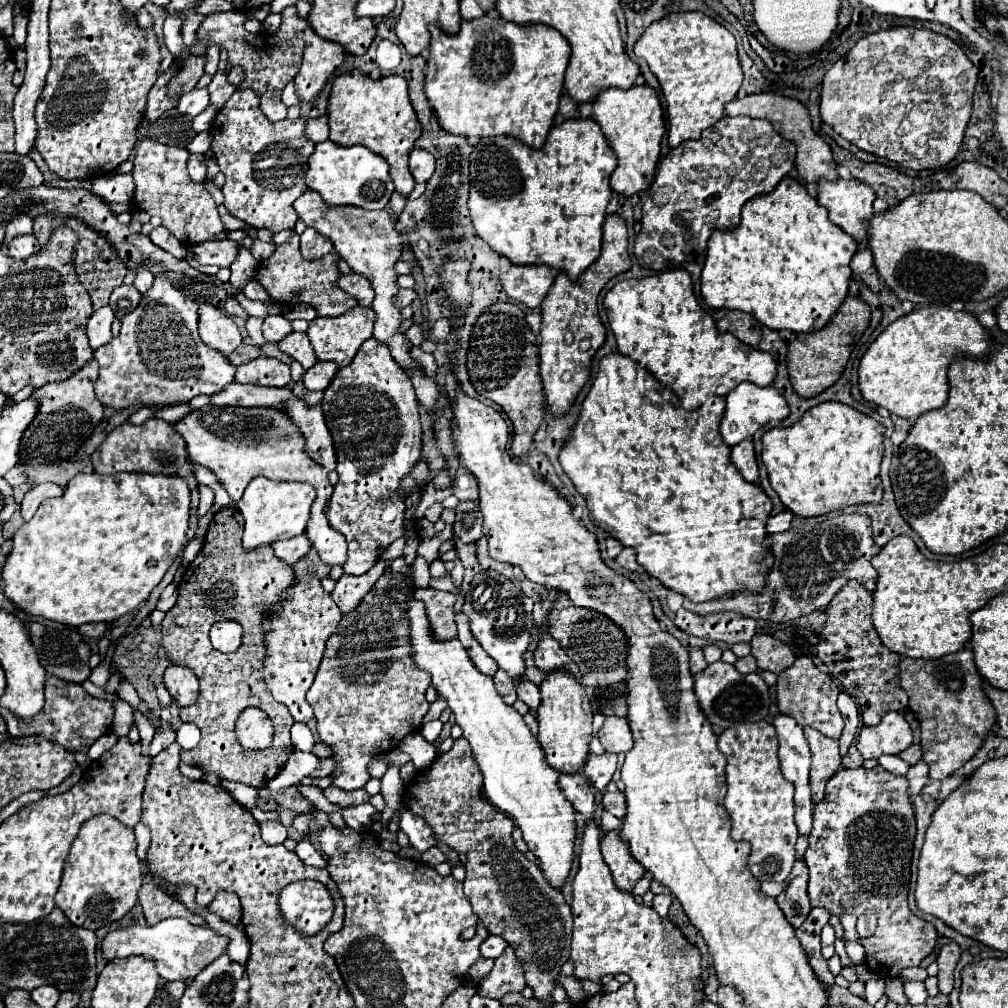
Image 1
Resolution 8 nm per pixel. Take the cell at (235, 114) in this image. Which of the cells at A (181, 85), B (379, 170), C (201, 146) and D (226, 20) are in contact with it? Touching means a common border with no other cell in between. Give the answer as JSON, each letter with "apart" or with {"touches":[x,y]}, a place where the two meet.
{"A":"apart","B":{"touches":[307,167]},"C":{"touches":[211,139]},"D":{"touches":[249,89]}}

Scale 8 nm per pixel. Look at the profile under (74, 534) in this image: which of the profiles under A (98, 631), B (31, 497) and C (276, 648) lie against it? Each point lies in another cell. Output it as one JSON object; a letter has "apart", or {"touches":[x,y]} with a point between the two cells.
{"A":{"touches":[93,622]},"B":{"touches":[43,501]},"C":"apart"}

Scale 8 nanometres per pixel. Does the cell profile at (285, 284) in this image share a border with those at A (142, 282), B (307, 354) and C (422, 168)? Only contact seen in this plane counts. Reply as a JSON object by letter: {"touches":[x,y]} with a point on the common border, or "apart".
{"A":"apart","B":"apart","C":"apart"}

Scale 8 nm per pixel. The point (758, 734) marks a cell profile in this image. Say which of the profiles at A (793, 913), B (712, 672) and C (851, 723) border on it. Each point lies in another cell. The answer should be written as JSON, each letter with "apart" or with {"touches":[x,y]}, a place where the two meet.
{"A":{"touches":[790,871]},"B":{"touches":[745,721]},"C":"apart"}

